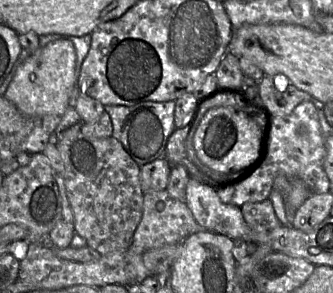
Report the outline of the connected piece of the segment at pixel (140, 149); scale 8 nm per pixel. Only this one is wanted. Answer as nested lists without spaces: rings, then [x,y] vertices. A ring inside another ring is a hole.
[[[175,101],[141,102],[132,106],[106,105],[104,107],[113,124],[112,137],[121,142],[140,167],[156,159],[166,158],[168,140],[176,129]]]

